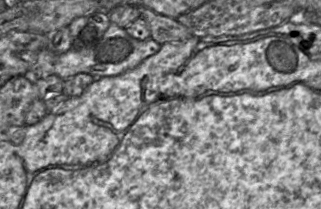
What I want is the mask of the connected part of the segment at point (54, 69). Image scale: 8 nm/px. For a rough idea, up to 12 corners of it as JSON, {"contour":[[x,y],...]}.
{"contour":[[111,22],[92,47],[42,49],[29,75],[115,76],[161,45]]}

